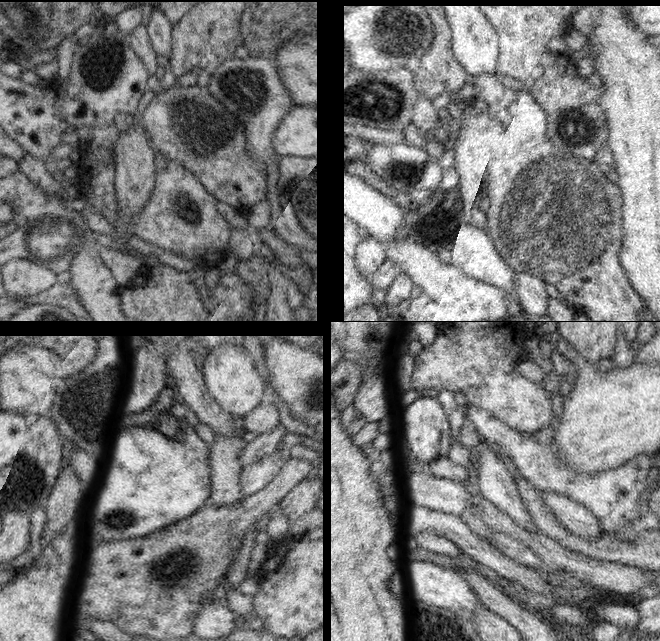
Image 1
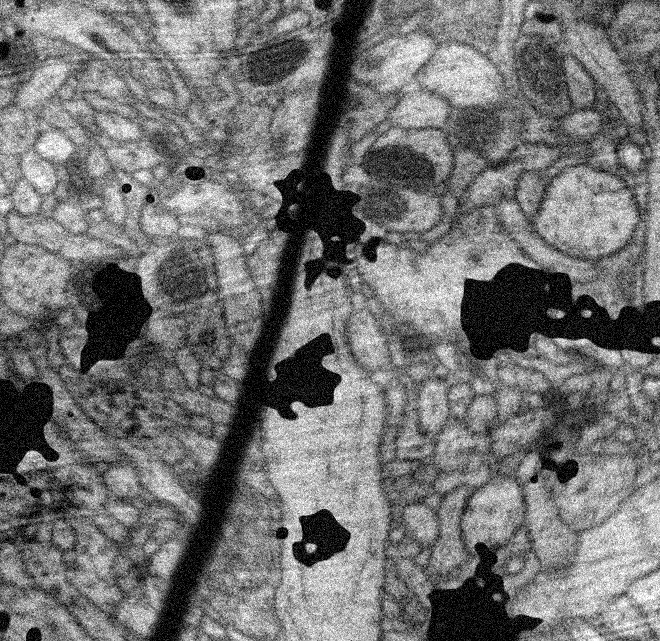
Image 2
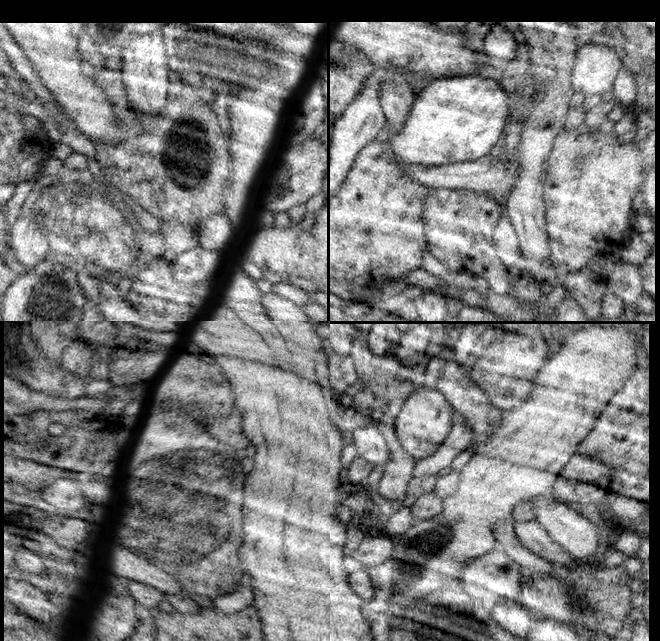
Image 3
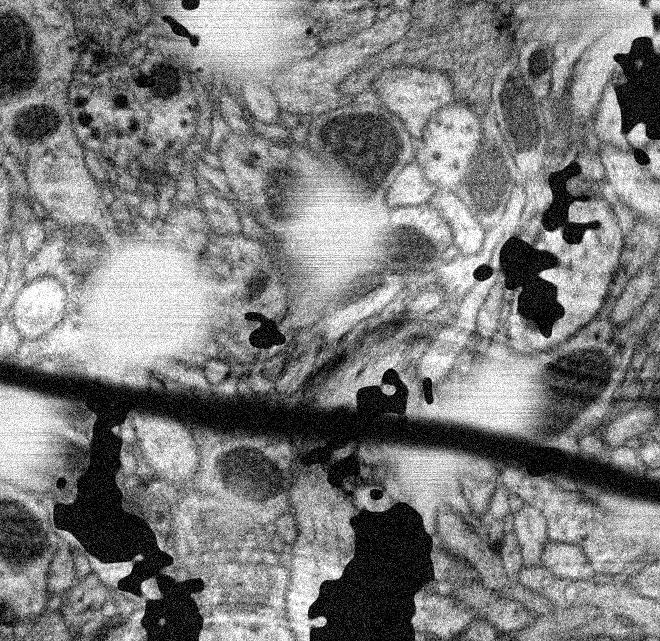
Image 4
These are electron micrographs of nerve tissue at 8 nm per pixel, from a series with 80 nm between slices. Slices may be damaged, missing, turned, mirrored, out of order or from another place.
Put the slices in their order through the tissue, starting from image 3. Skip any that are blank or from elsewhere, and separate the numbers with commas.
3, 2, 1, 4

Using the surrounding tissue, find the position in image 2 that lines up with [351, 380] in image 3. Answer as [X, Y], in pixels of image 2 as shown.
[427, 456]

